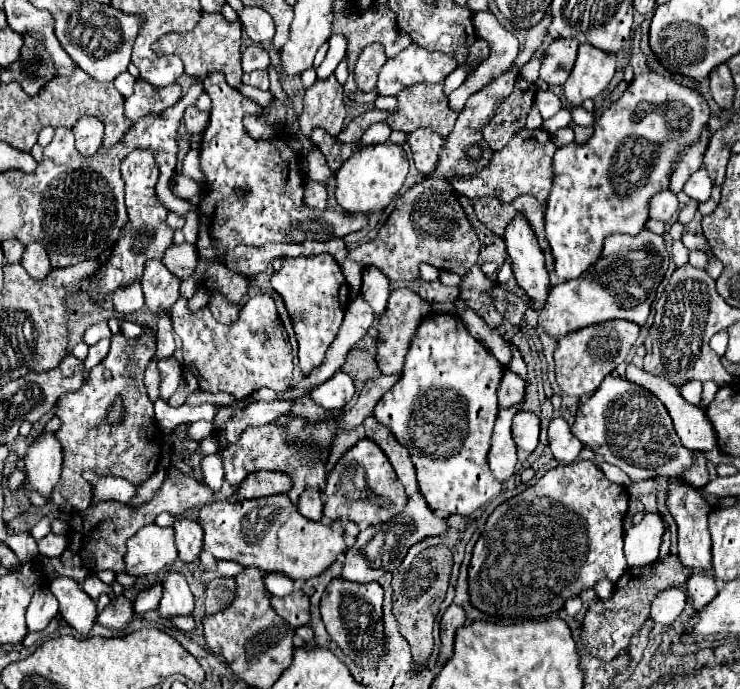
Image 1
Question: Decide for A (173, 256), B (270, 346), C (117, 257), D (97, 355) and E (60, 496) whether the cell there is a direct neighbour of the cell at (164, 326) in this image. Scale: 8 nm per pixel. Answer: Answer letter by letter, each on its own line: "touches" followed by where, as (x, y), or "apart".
A: apart
B: touches (171, 324)
C: apart
D: apart
E: touches (155, 345)

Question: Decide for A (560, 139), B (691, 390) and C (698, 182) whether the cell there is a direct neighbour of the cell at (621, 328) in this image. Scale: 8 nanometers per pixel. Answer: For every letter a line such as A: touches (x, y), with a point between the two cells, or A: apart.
A: apart
B: apart
C: apart

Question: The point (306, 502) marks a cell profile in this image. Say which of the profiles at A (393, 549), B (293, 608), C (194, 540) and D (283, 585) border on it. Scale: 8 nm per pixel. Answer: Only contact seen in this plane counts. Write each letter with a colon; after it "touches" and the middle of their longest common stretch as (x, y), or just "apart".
A: apart
B: apart
C: apart
D: apart

